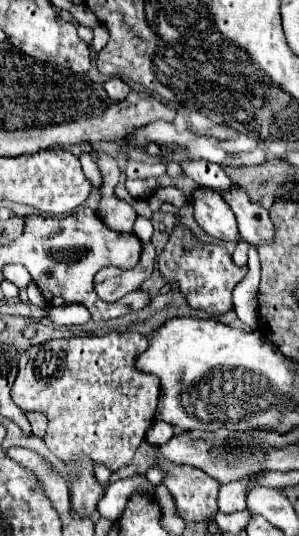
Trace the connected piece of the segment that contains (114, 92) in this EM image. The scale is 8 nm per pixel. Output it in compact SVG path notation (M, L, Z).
M118 77L108 79L108 81L106 81L106 85L104 85L104 89L106 89L106 93L108 93L108 97L110 97L110 101L112 101L112 103L124 101L124 99L126 99L126 95L128 95L128 91L130 91L130 87L128 87L122 79L118 79Z

